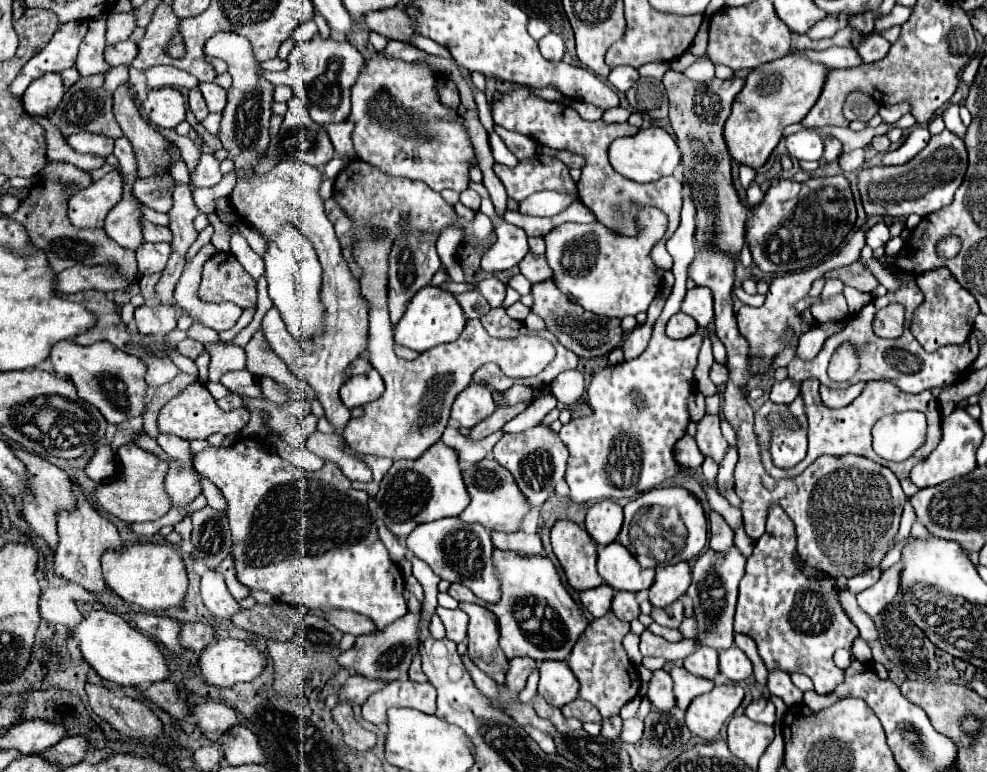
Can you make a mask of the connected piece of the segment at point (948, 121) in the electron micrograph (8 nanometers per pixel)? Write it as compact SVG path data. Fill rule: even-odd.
M948 106L944 110L942 118L944 118L944 124L946 124L948 130L952 130L954 134L958 134L960 138L962 138L962 134L966 134L966 126L962 124L962 120L958 116L958 106Z

